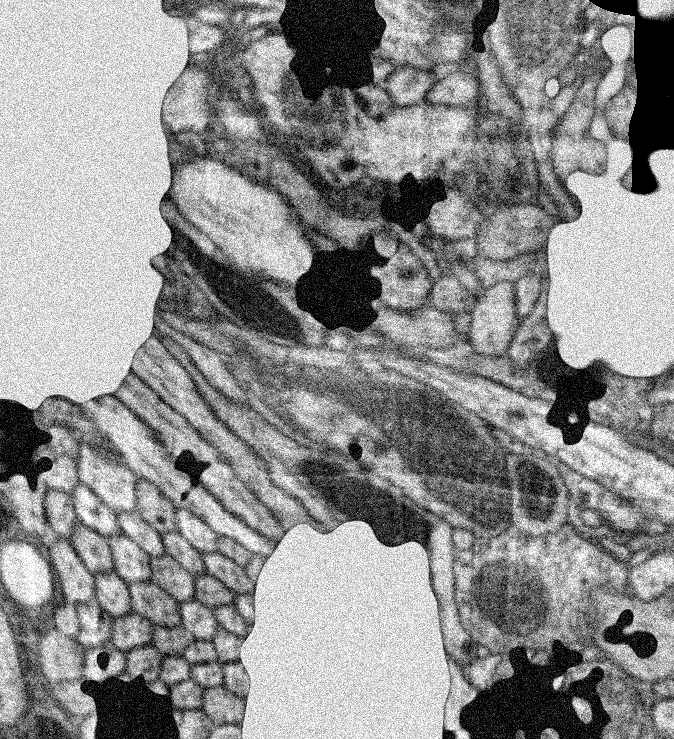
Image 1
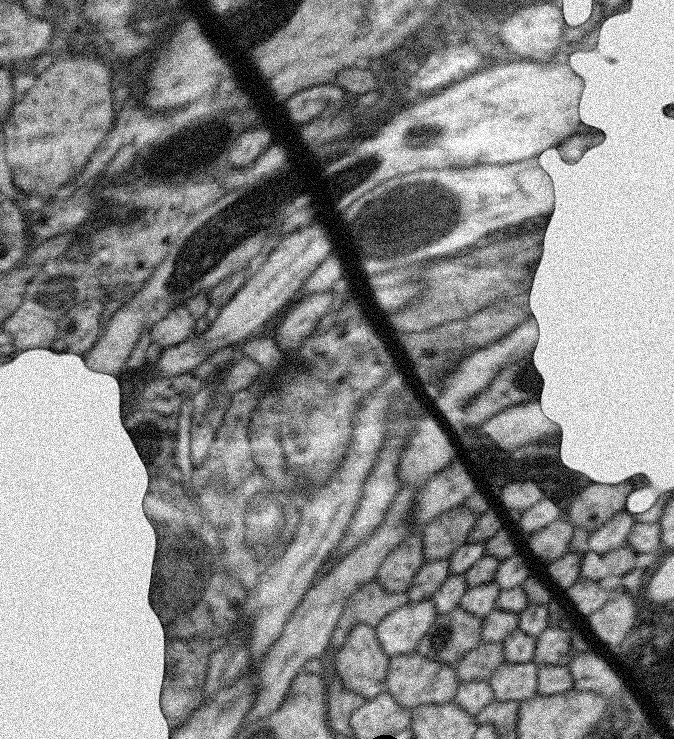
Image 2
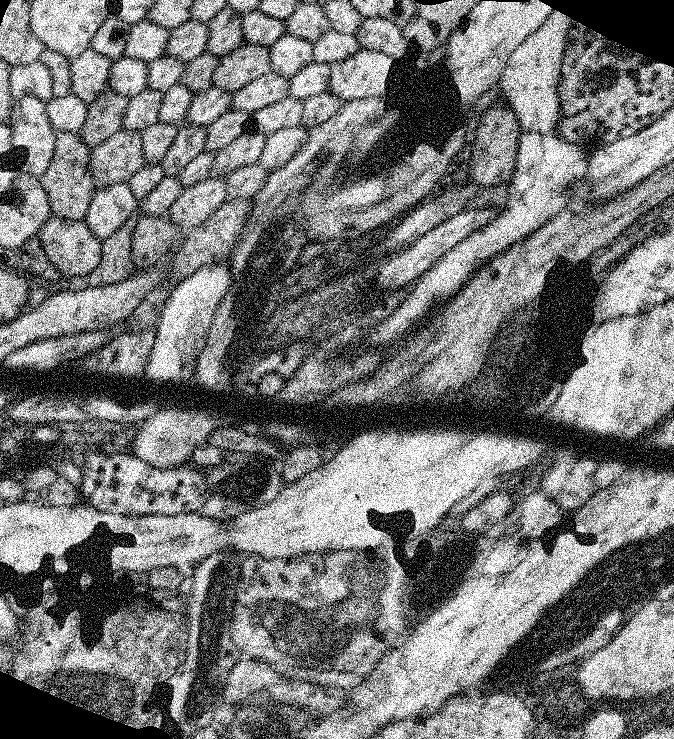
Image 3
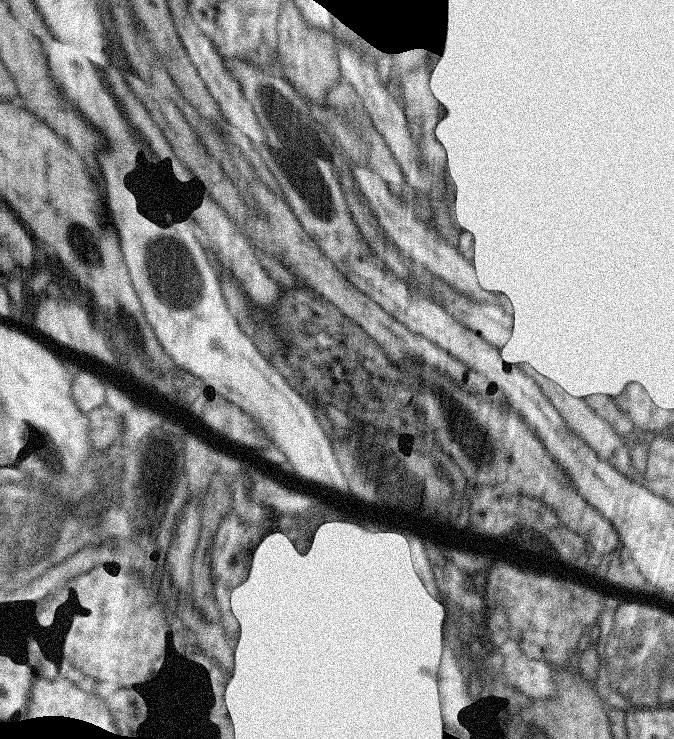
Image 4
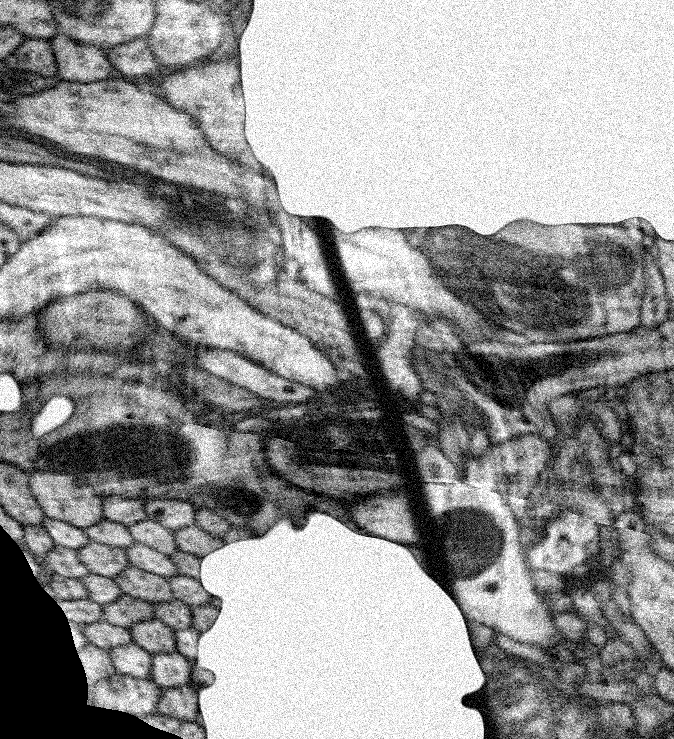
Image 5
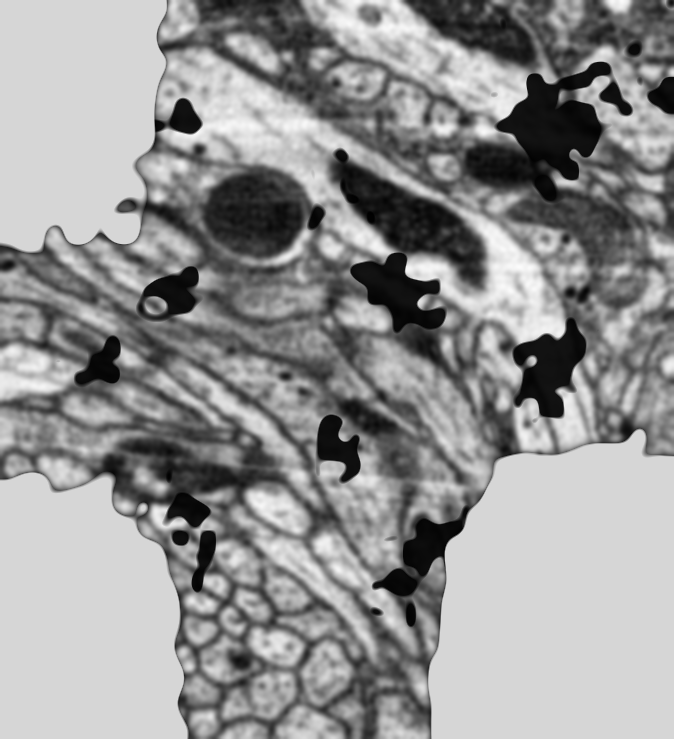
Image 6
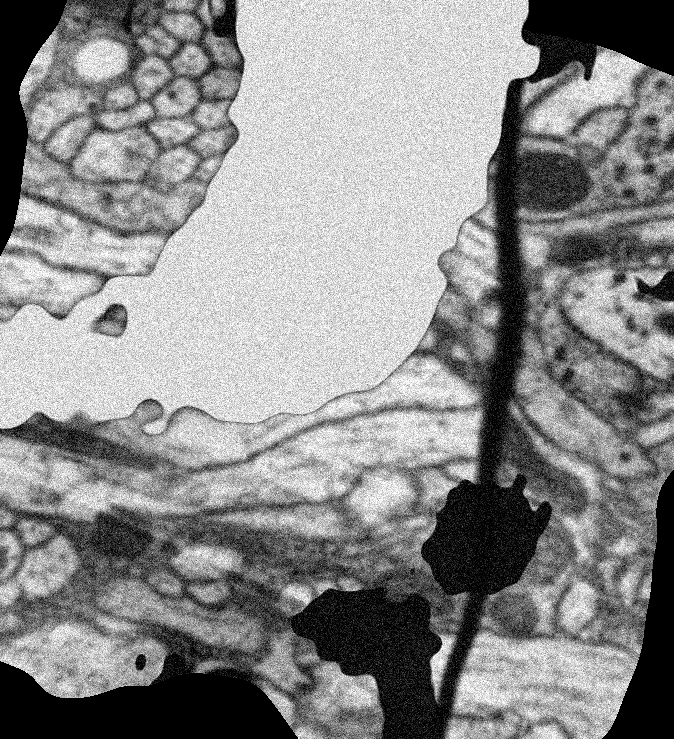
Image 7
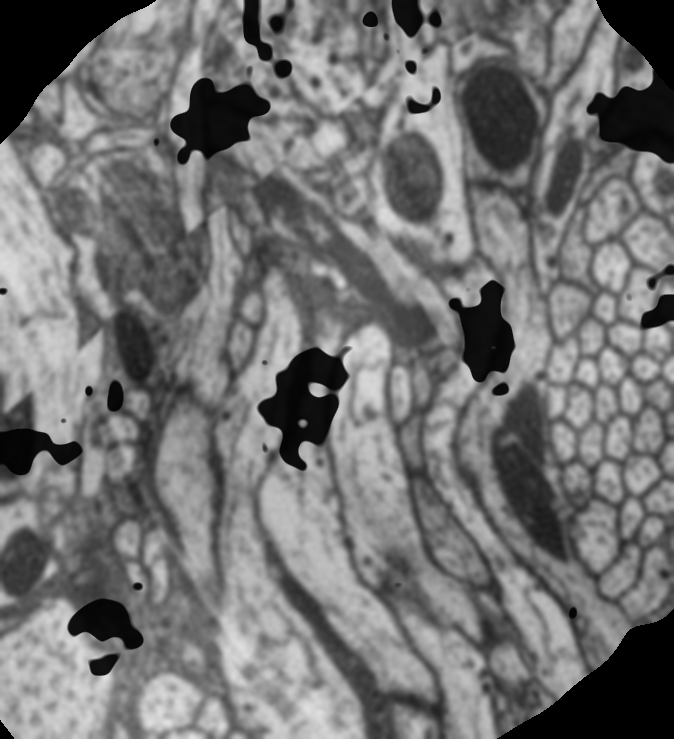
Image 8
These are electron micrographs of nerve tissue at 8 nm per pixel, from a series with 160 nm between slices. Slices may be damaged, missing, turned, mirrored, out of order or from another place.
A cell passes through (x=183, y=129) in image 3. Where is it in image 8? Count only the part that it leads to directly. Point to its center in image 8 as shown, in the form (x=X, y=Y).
(x=613, y=365)

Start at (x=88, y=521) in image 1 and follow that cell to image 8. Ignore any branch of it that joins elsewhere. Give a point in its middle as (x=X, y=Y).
(x=632, y=510)

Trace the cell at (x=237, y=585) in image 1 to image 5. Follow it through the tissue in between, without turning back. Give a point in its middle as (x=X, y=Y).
(x=194, y=540)

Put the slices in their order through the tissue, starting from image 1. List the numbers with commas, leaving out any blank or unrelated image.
1, 4, 2, 6, 3, 5, 8, 7

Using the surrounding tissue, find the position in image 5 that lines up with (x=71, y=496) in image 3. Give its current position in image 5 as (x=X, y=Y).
(x=599, y=552)

